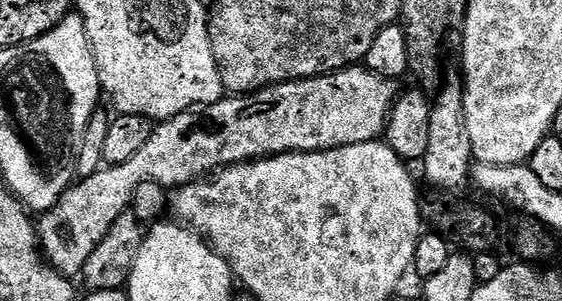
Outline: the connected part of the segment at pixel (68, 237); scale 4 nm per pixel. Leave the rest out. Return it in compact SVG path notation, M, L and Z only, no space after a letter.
M364 66L343 68L326 76L306 80L292 80L260 88L248 96L226 95L219 102L206 108L184 112L170 120L160 121L154 127L151 138L135 155L119 166L102 166L95 174L82 176L55 202L55 206L40 217L36 225L39 251L49 267L66 278L80 277L83 262L91 258L91 250L105 237L111 226L130 211L135 190L143 182L158 184L166 190L195 184L232 164L248 164L250 160L263 160L266 156L281 156L285 152L326 152L343 146L359 146L363 142L382 139L389 111L399 95L398 85L381 76L374 76Z

